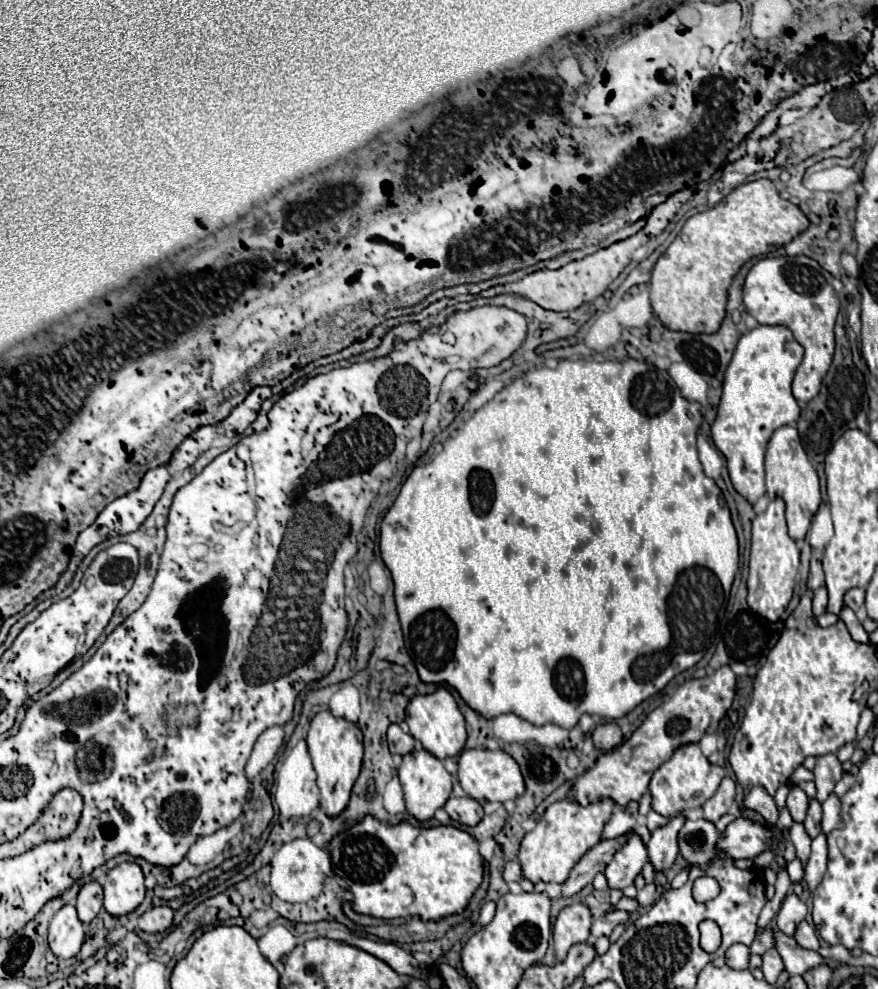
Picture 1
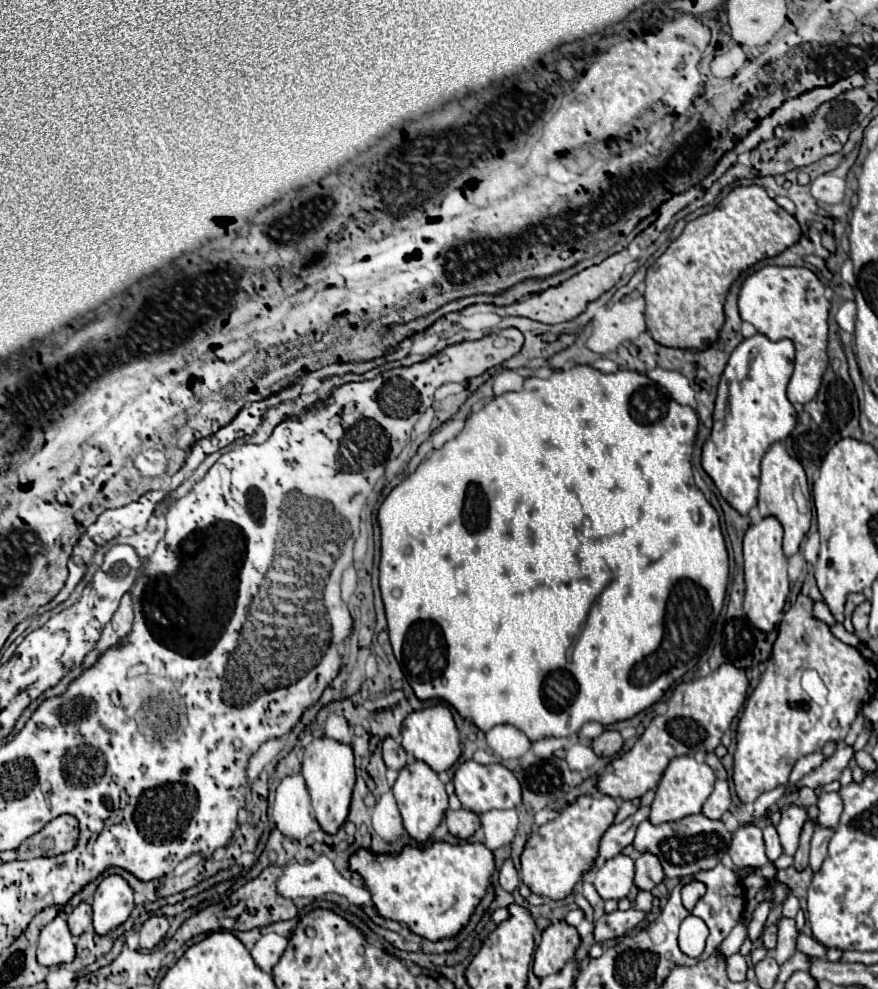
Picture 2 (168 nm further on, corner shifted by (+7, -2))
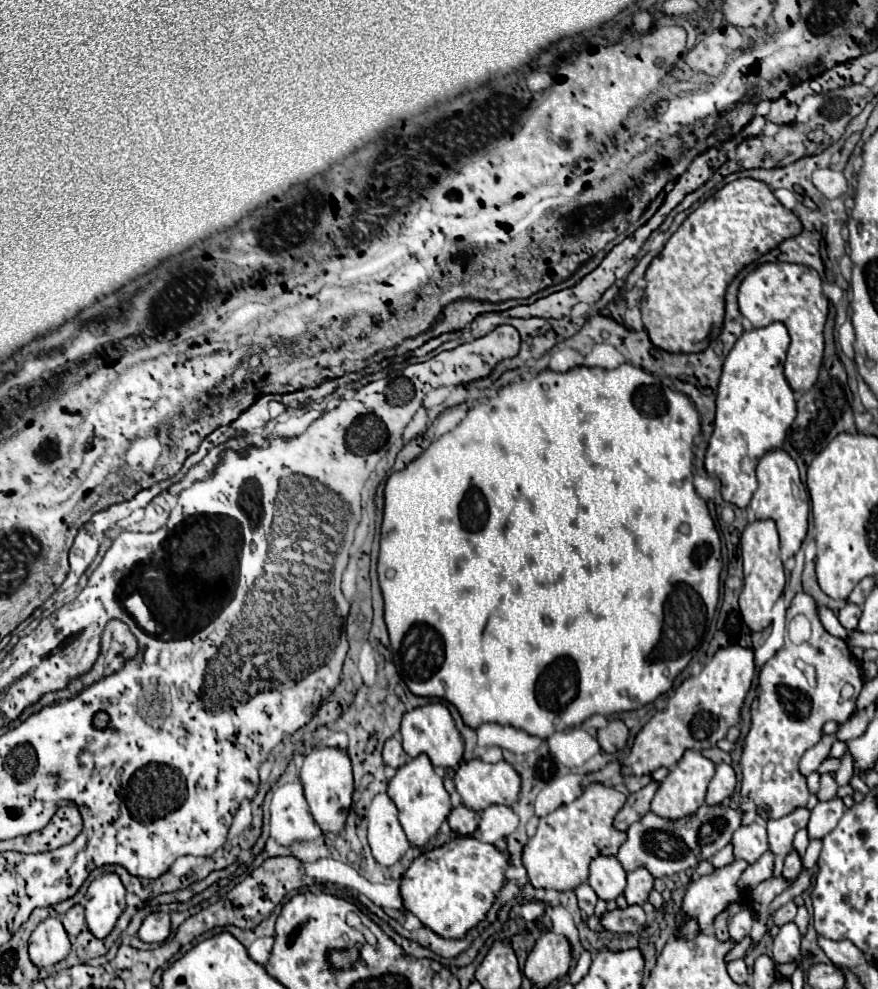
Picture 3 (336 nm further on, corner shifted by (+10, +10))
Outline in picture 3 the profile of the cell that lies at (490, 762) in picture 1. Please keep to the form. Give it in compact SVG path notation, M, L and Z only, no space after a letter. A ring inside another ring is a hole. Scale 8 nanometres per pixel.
M478 758L462 762L460 768L456 770L454 784L456 784L456 790L458 790L460 798L462 798L462 804L476 810L476 812L482 812L484 808L488 808L492 804L510 806L518 798L518 792L520 792L520 776L504 760L500 760L496 764L486 764L482 760L478 760Z

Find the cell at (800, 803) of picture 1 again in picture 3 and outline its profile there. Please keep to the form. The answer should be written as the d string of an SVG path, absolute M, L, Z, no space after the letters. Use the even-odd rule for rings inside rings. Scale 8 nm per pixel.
M798 808L778 820L768 820L768 842L770 850L776 854L776 864L774 864L774 876L782 874L782 864L784 858L792 848L792 838L800 828L806 828L810 818L808 808Z

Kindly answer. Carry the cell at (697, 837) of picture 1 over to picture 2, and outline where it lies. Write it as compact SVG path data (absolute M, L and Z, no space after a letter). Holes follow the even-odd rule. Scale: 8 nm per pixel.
M693 814L677 822L665 822L659 826L653 826L649 820L641 822L637 828L633 848L637 852L651 852L659 856L659 862L663 866L665 878L685 878L693 876L701 870L715 868L721 858L725 856L729 844L731 844L731 832L725 828L721 820L711 820L703 814Z

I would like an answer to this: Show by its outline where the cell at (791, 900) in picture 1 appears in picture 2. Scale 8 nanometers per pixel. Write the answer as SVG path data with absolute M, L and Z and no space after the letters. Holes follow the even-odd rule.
M781 918L779 920L779 938L777 938L777 948L775 948L775 960L777 964L787 962L795 950L797 950L797 928L795 928L795 920L789 918Z

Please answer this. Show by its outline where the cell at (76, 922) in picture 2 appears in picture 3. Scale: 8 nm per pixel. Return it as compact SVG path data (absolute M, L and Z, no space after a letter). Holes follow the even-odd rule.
M76 904L76 906L72 906L64 916L62 916L62 924L64 924L64 928L66 928L66 932L70 934L70 936L76 936L76 934L80 934L82 932L82 928L84 928L84 908L80 906L80 904Z

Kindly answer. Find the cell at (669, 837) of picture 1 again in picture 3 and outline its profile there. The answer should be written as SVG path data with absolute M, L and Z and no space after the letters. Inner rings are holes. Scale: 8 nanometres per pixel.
M644 866L628 872L628 884L624 890L628 904L644 904L648 900L648 892L652 890L652 886L654 886L654 876Z

